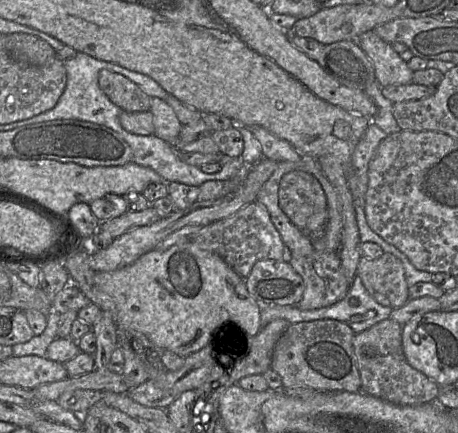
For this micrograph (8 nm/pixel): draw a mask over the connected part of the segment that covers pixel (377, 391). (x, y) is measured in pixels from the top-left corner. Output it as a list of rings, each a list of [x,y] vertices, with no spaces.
[[[387,318],[356,333],[353,349],[364,393],[398,405],[436,402],[440,386],[407,362],[402,348],[402,325],[398,322]]]

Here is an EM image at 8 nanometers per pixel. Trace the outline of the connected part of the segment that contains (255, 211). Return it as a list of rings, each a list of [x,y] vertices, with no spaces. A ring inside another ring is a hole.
[[[250,203],[233,215],[203,226],[189,242],[211,252],[225,261],[241,278],[250,274],[254,264],[261,259],[285,260],[285,245],[267,208],[259,203]]]

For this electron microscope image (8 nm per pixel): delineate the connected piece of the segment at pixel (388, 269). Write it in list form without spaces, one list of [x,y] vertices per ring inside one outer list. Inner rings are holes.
[[[391,253],[384,254],[377,259],[360,258],[357,274],[368,293],[381,305],[392,309],[404,306],[409,297],[409,290],[405,279],[405,270],[402,262]]]

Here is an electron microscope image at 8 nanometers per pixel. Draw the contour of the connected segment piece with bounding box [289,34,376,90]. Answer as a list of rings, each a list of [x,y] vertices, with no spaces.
[[[290,34],[289,39],[292,45],[347,87],[365,90],[376,81],[373,63],[355,41],[322,44],[315,39],[294,34]]]

